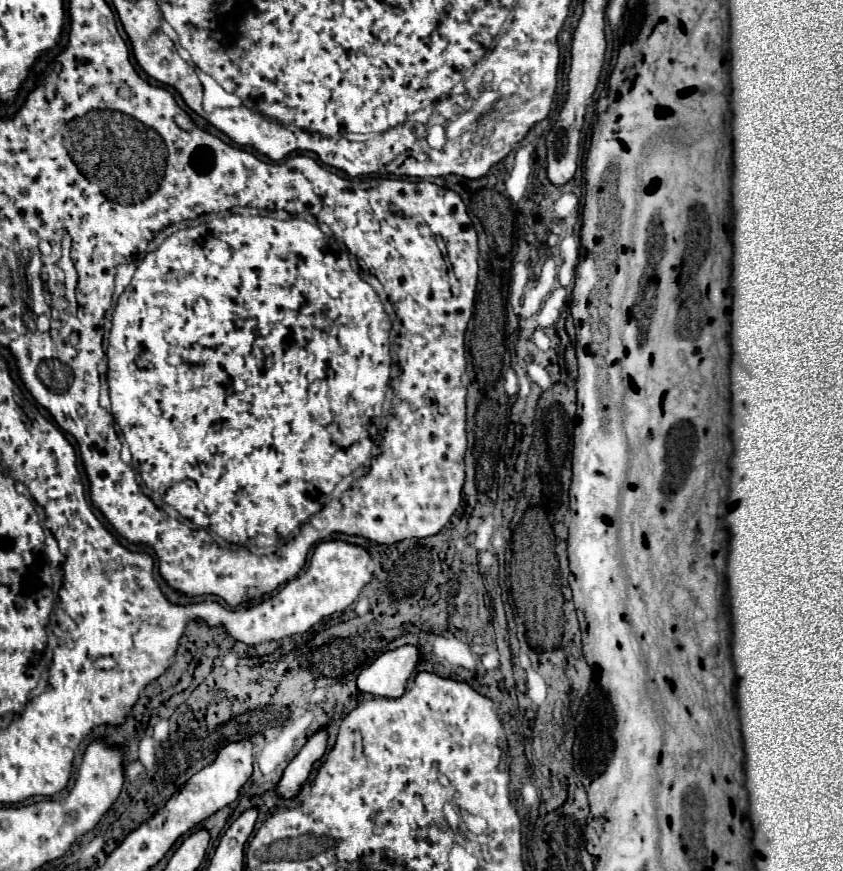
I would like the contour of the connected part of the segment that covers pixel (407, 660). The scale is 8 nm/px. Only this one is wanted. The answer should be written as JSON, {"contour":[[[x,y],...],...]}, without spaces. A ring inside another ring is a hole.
{"contour":[[[402,646],[384,652],[358,674],[358,690],[384,698],[400,698],[416,662],[416,646]]]}

